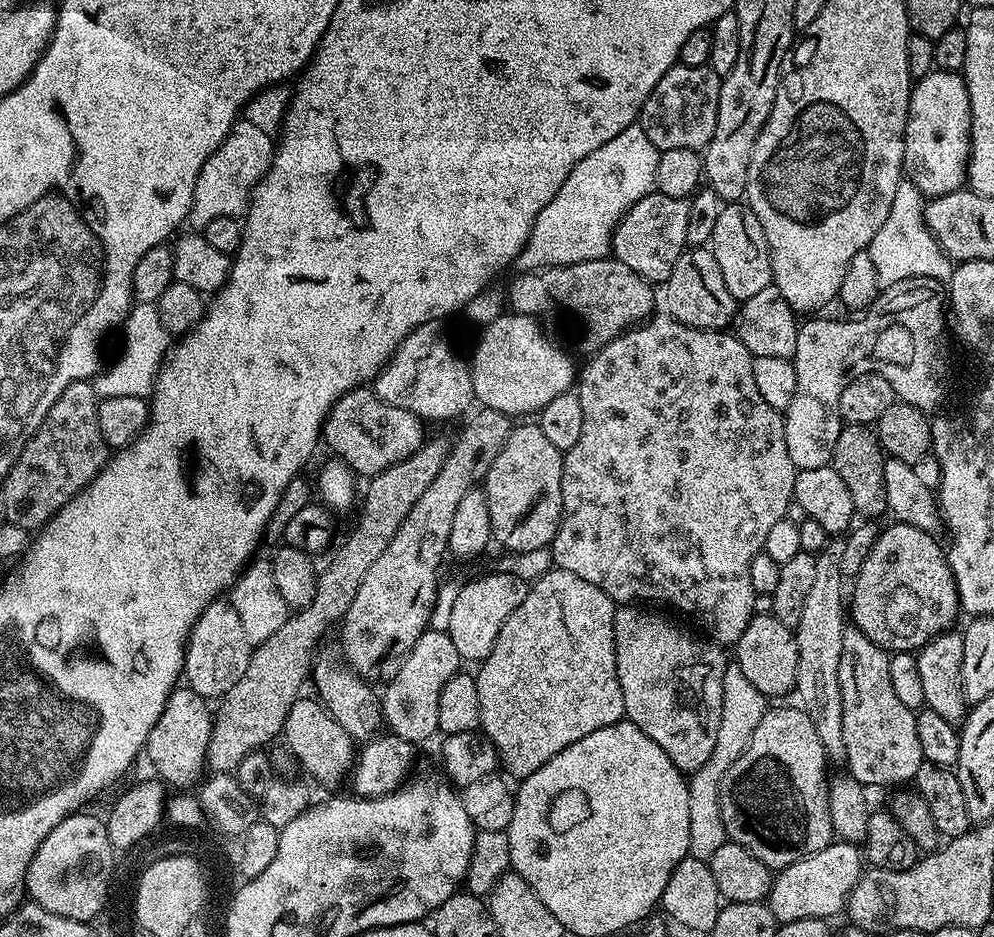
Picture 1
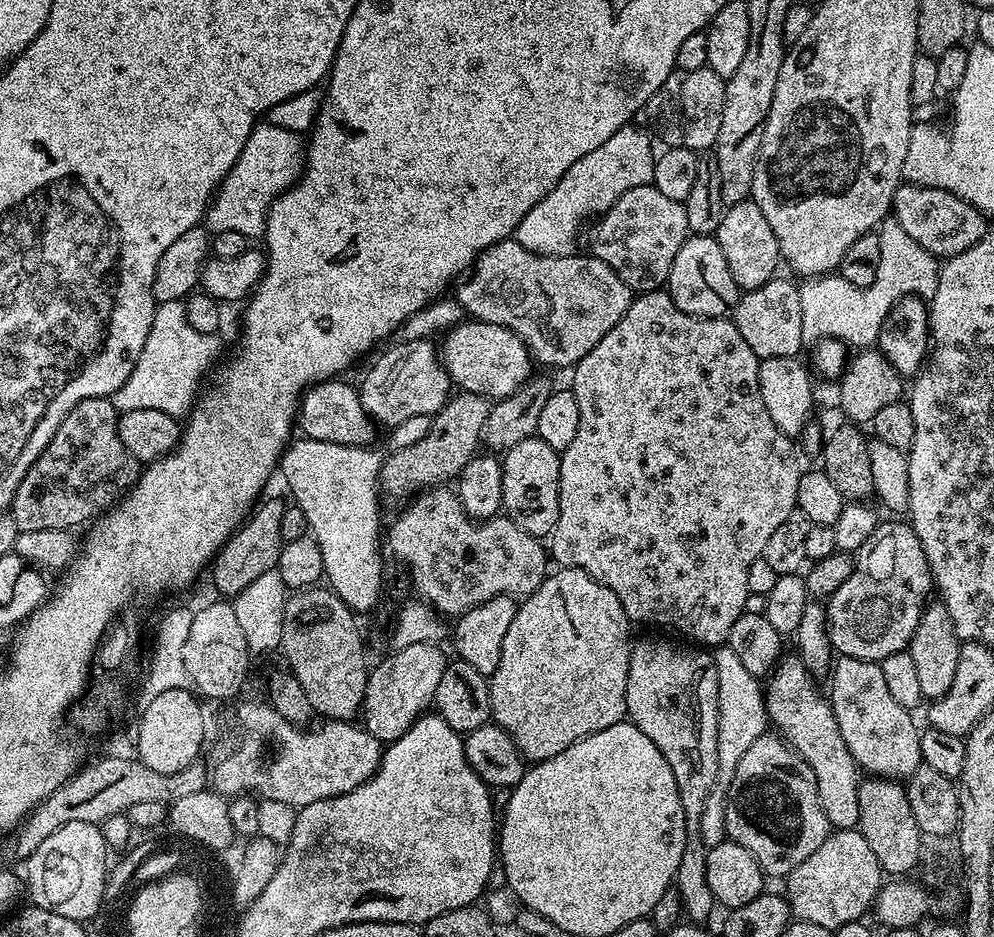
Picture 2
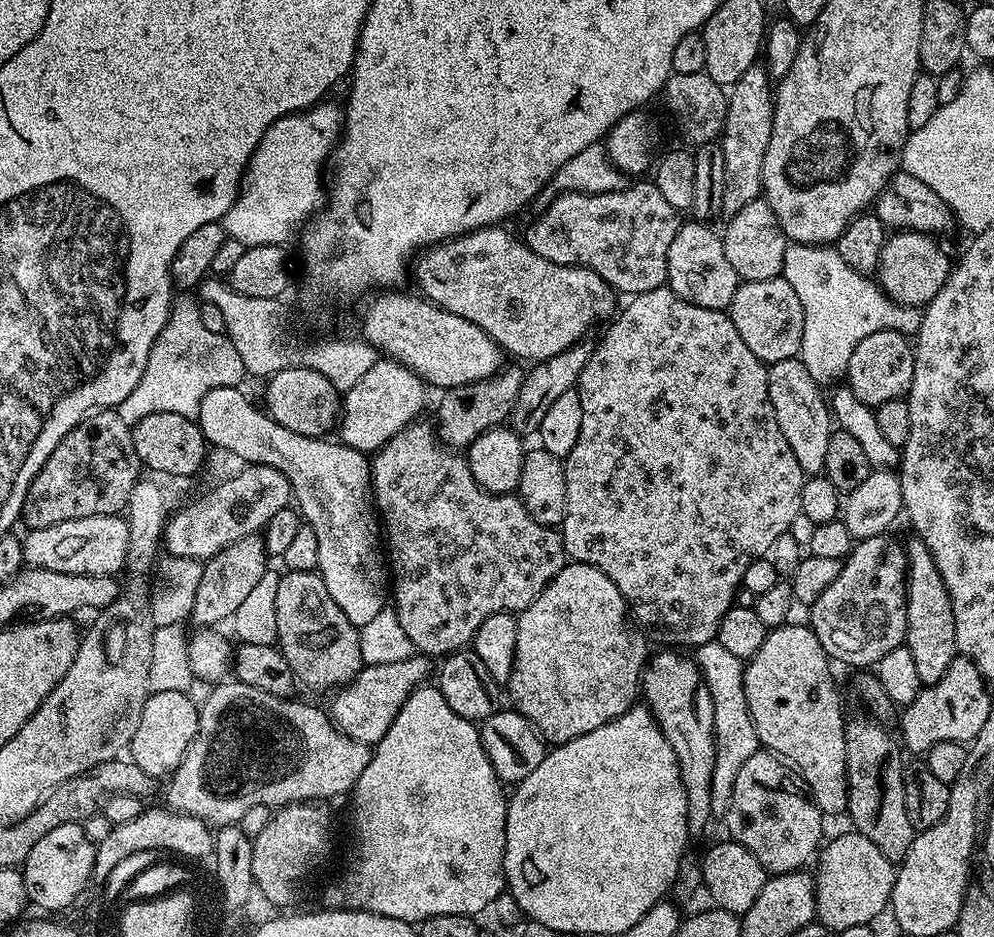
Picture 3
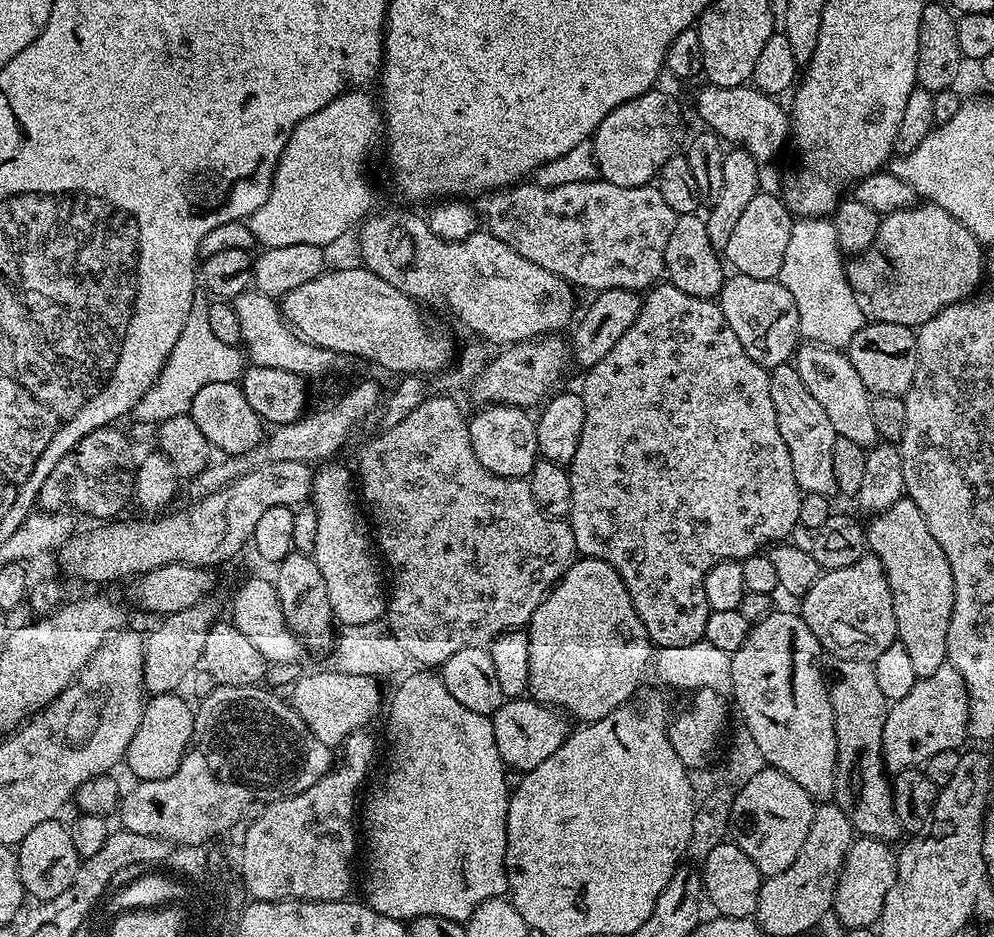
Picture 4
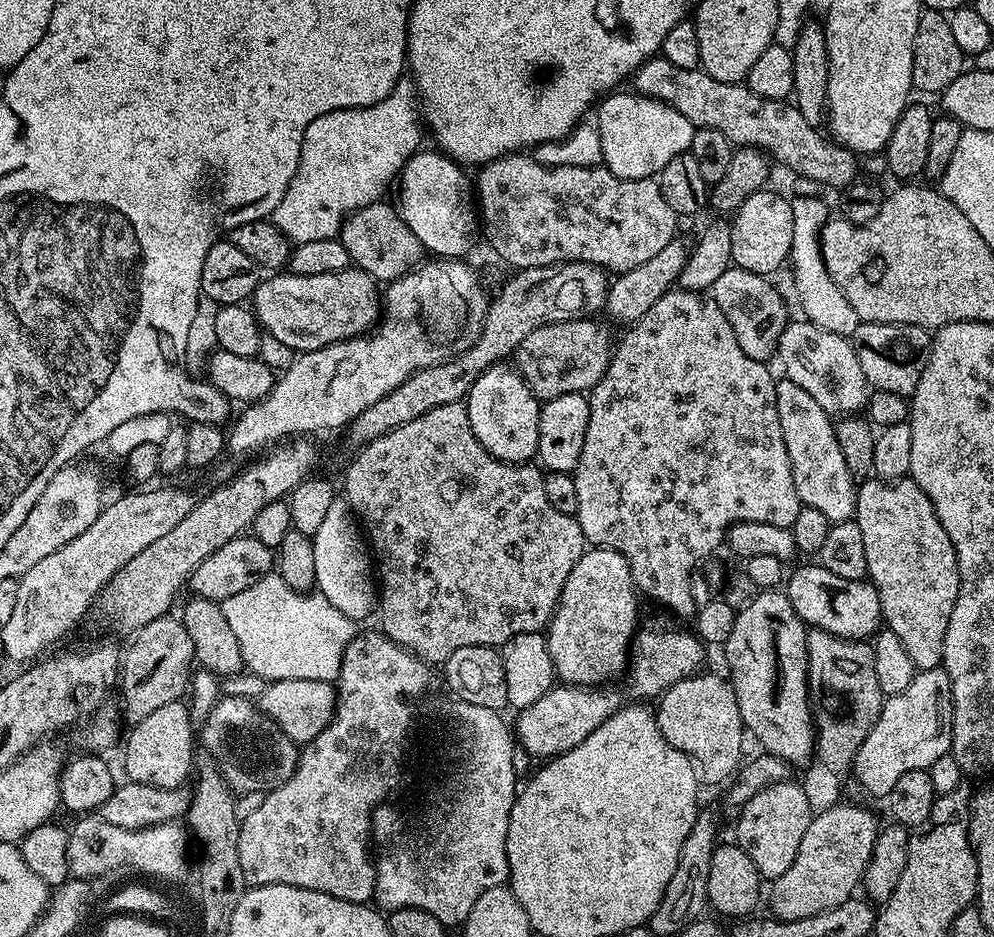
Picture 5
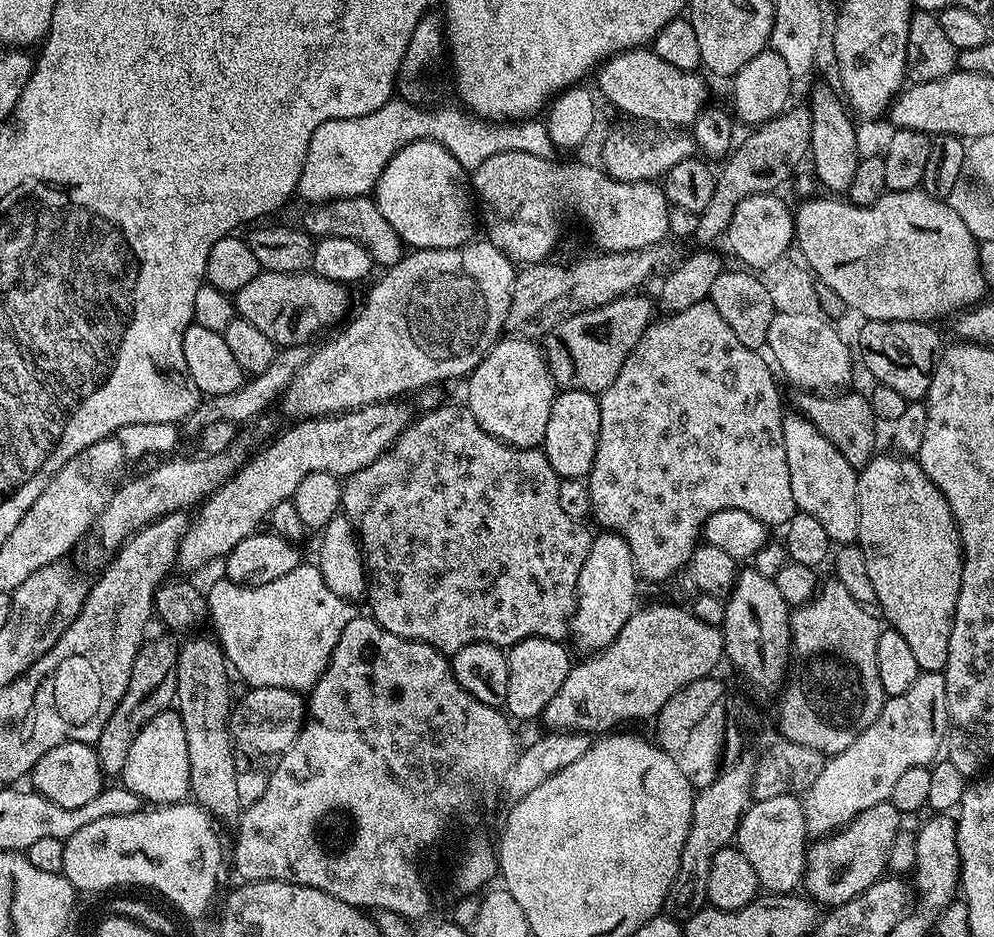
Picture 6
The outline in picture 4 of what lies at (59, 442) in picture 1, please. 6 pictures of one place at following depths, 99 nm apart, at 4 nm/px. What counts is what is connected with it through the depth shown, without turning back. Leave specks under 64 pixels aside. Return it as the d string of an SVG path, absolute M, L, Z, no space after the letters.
M109 426L86 434L86 438L82 438L56 463L54 470L50 470L49 476L46 477L46 482L42 482L38 504L46 512L61 510L71 510L73 513L93 512L98 518L97 521L108 522L123 513L120 511L127 506L128 500L130 504L133 496L134 460L132 464L132 444L128 441L127 434L120 429L120 426Z

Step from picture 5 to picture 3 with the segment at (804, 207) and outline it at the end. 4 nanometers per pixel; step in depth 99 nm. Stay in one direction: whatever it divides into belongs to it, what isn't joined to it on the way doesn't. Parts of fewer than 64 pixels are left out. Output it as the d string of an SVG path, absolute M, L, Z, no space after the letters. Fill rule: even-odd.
M789 243L781 275L798 295L804 312L798 358L819 384L826 384L847 373L850 355L867 335L884 329L894 329L907 336L914 336L920 331L921 313L909 312L903 305L894 303L875 281L862 284L861 273L851 270L835 247ZM827 264L832 267L832 312L820 309L820 271Z

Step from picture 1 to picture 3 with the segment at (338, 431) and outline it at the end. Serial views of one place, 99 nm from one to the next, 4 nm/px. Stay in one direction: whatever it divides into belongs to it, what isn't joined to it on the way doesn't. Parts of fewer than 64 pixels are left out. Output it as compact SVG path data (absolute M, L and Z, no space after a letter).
M297 367L284 369L267 377L264 388L263 407L272 421L286 426L286 430L294 430L294 434L327 437L328 432L337 427L342 411L342 392L312 368Z

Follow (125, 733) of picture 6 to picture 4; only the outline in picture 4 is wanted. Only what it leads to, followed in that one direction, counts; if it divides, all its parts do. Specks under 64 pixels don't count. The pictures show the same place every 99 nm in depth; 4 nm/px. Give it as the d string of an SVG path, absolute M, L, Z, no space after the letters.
M205 598L200 601L199 604L195 604L194 606L190 606L186 610L182 610L181 612L171 612L170 615L163 617L159 622L160 625L157 626L156 629L153 630L152 633L147 633L145 642L144 642L144 691L145 693L151 694L152 696L161 696L162 694L166 694L167 692L176 692L179 689L179 684L183 682L184 679L187 678L188 675L191 674L195 668L198 668L198 665L202 661L202 650L206 650L206 634L210 634L210 630L212 629L213 624L217 623L218 616L216 616L216 608L211 604L211 599Z

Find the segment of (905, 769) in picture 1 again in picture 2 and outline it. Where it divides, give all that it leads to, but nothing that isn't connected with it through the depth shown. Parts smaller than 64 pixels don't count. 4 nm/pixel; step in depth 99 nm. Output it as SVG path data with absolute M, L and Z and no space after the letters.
M841 655L831 669L831 676L830 703L834 718L857 768L873 776L884 776L887 780L903 781L912 776L922 763L921 729L916 728L912 721L913 713L898 706L897 700L890 694L879 663Z

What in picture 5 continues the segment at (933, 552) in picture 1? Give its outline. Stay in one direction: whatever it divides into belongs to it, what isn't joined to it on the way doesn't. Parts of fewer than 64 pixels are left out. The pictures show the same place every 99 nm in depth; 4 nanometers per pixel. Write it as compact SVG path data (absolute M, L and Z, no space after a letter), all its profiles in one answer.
M816 562L791 571L784 584L784 593L800 620L836 637L865 641L879 631L883 621L881 600L871 581L839 578Z

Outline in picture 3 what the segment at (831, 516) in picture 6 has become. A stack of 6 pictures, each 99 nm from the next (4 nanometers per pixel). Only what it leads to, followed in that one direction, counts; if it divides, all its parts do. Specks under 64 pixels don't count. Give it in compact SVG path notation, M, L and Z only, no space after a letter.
M799 358L776 361L767 365L767 369L768 393L778 426L782 426L782 438L790 442L790 450L794 450L794 458L798 458L798 466L802 466L805 474L823 473L826 446L830 446L834 421L830 415L829 401L825 393L824 396L820 393L821 385L810 376Z

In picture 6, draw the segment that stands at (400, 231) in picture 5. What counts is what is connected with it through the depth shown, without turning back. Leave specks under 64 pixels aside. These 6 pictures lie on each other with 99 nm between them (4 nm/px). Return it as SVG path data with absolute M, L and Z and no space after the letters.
M371 195L342 198L341 200L327 200L325 204L318 204L307 209L298 220L303 228L313 238L333 236L334 238L350 238L358 242L372 256L377 265L391 266L399 262L405 255L406 245L400 235L382 218L375 199Z

